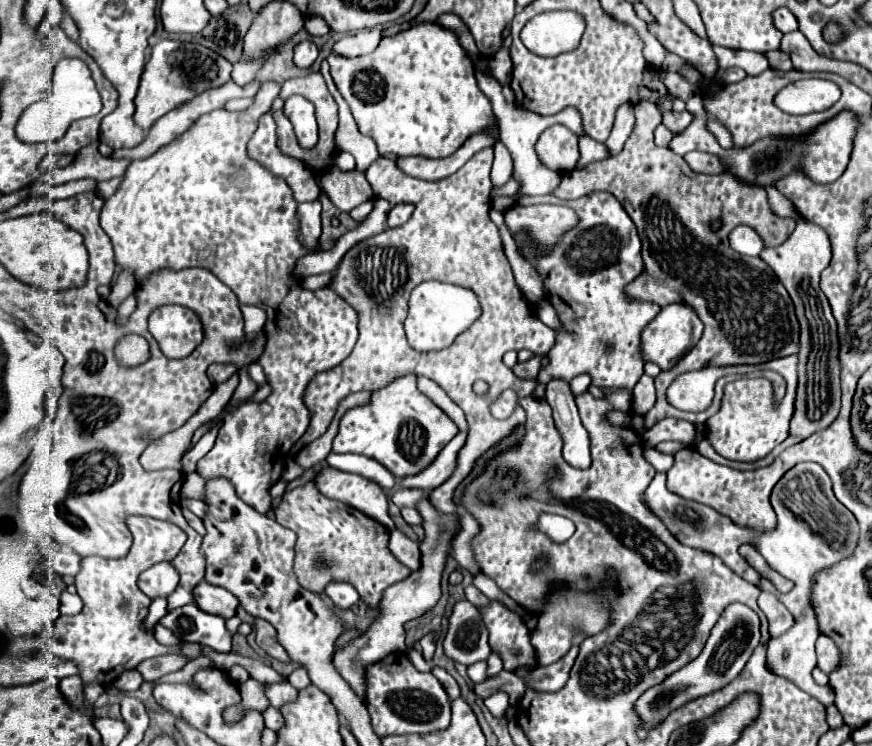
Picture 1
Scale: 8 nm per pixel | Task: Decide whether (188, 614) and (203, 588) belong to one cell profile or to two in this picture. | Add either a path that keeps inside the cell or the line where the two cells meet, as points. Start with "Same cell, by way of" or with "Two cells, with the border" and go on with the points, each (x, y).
Two cells, with the border (194, 602), (199, 609), (211, 615), (218, 615), (226, 620)

